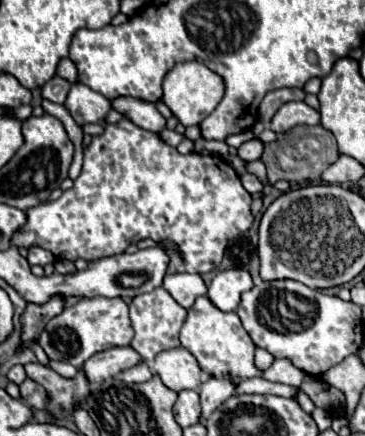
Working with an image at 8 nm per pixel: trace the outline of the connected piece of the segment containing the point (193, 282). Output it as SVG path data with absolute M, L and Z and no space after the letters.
M171 274L163 278L163 288L175 298L183 308L191 308L195 298L207 292L199 274Z

